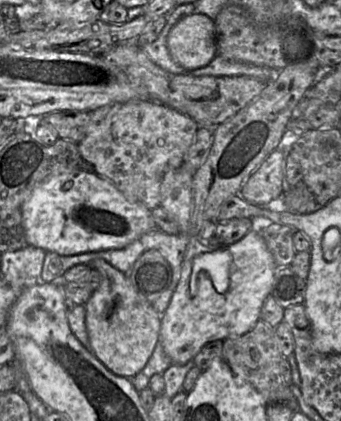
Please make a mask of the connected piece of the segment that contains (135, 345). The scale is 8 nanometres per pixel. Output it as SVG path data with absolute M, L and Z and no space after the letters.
M101 258L87 265L100 273L100 284L85 304L93 354L114 374L132 378L144 368L160 342L161 315L134 288L127 274Z

